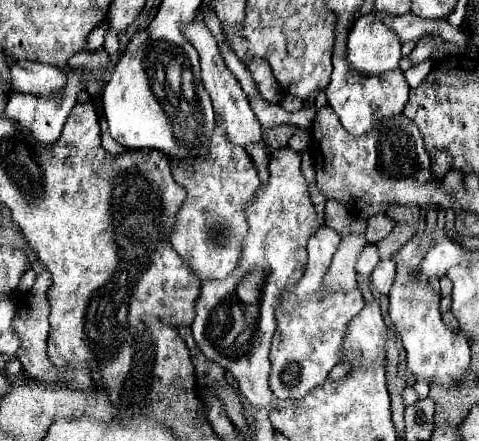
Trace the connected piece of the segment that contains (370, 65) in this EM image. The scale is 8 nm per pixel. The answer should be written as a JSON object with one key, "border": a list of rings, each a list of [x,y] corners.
{"border":[[[360,16],[348,34],[346,60],[350,68],[364,76],[396,70],[400,62],[400,38],[376,16]]]}

